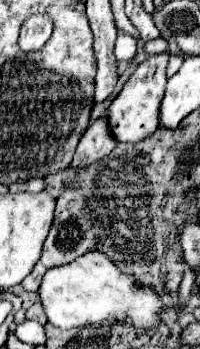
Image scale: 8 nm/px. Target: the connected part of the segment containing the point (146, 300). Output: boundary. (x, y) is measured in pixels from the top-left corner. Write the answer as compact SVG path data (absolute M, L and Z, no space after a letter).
M86 252L66 266L50 268L38 290L48 320L62 328L80 328L94 324L122 324L144 332L154 332L160 326L160 314L164 310L162 296L154 286L138 284L136 278L116 268L112 260L102 252Z

